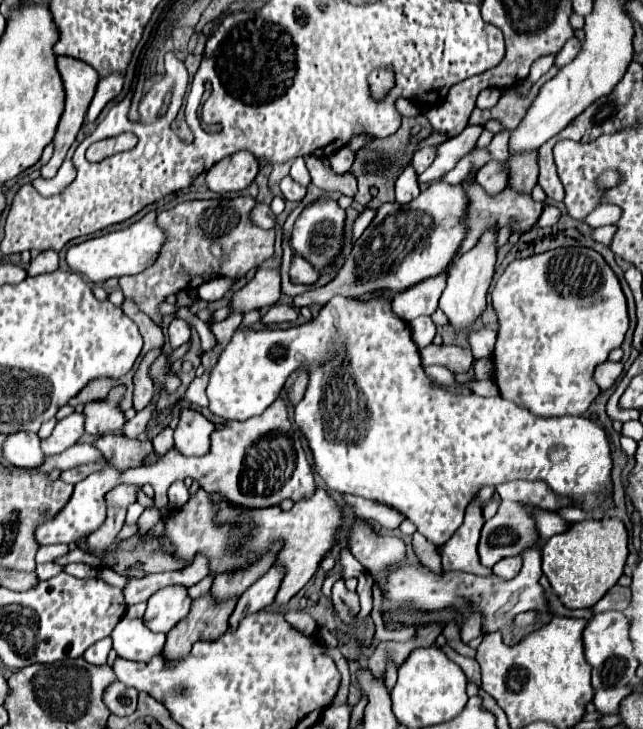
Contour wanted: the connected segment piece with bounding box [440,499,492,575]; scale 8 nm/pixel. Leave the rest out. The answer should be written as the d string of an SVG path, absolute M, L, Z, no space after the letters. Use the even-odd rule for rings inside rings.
M474 499L466 507L464 523L458 527L458 531L448 539L448 543L442 547L442 569L444 571L468 571L474 575L490 575L492 569L486 569L476 553L480 529L484 525L482 517L482 505Z

